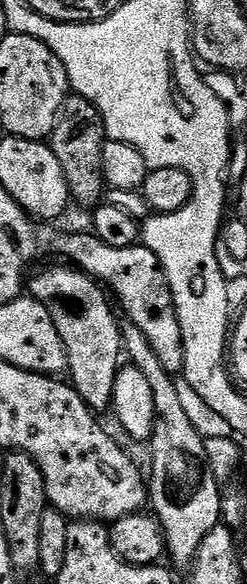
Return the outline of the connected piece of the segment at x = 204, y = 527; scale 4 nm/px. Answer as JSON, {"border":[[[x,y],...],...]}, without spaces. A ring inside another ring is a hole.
{"border":[[[132,323],[122,327],[123,351],[129,363],[148,380],[152,389],[154,424],[148,442],[152,458],[152,474],[148,480],[148,502],[153,515],[161,522],[164,530],[167,555],[180,568],[193,565],[200,543],[222,520],[223,493],[221,483],[206,465],[205,439],[196,432],[189,417],[183,411],[176,389],[175,377],[160,363],[160,358]]]}

